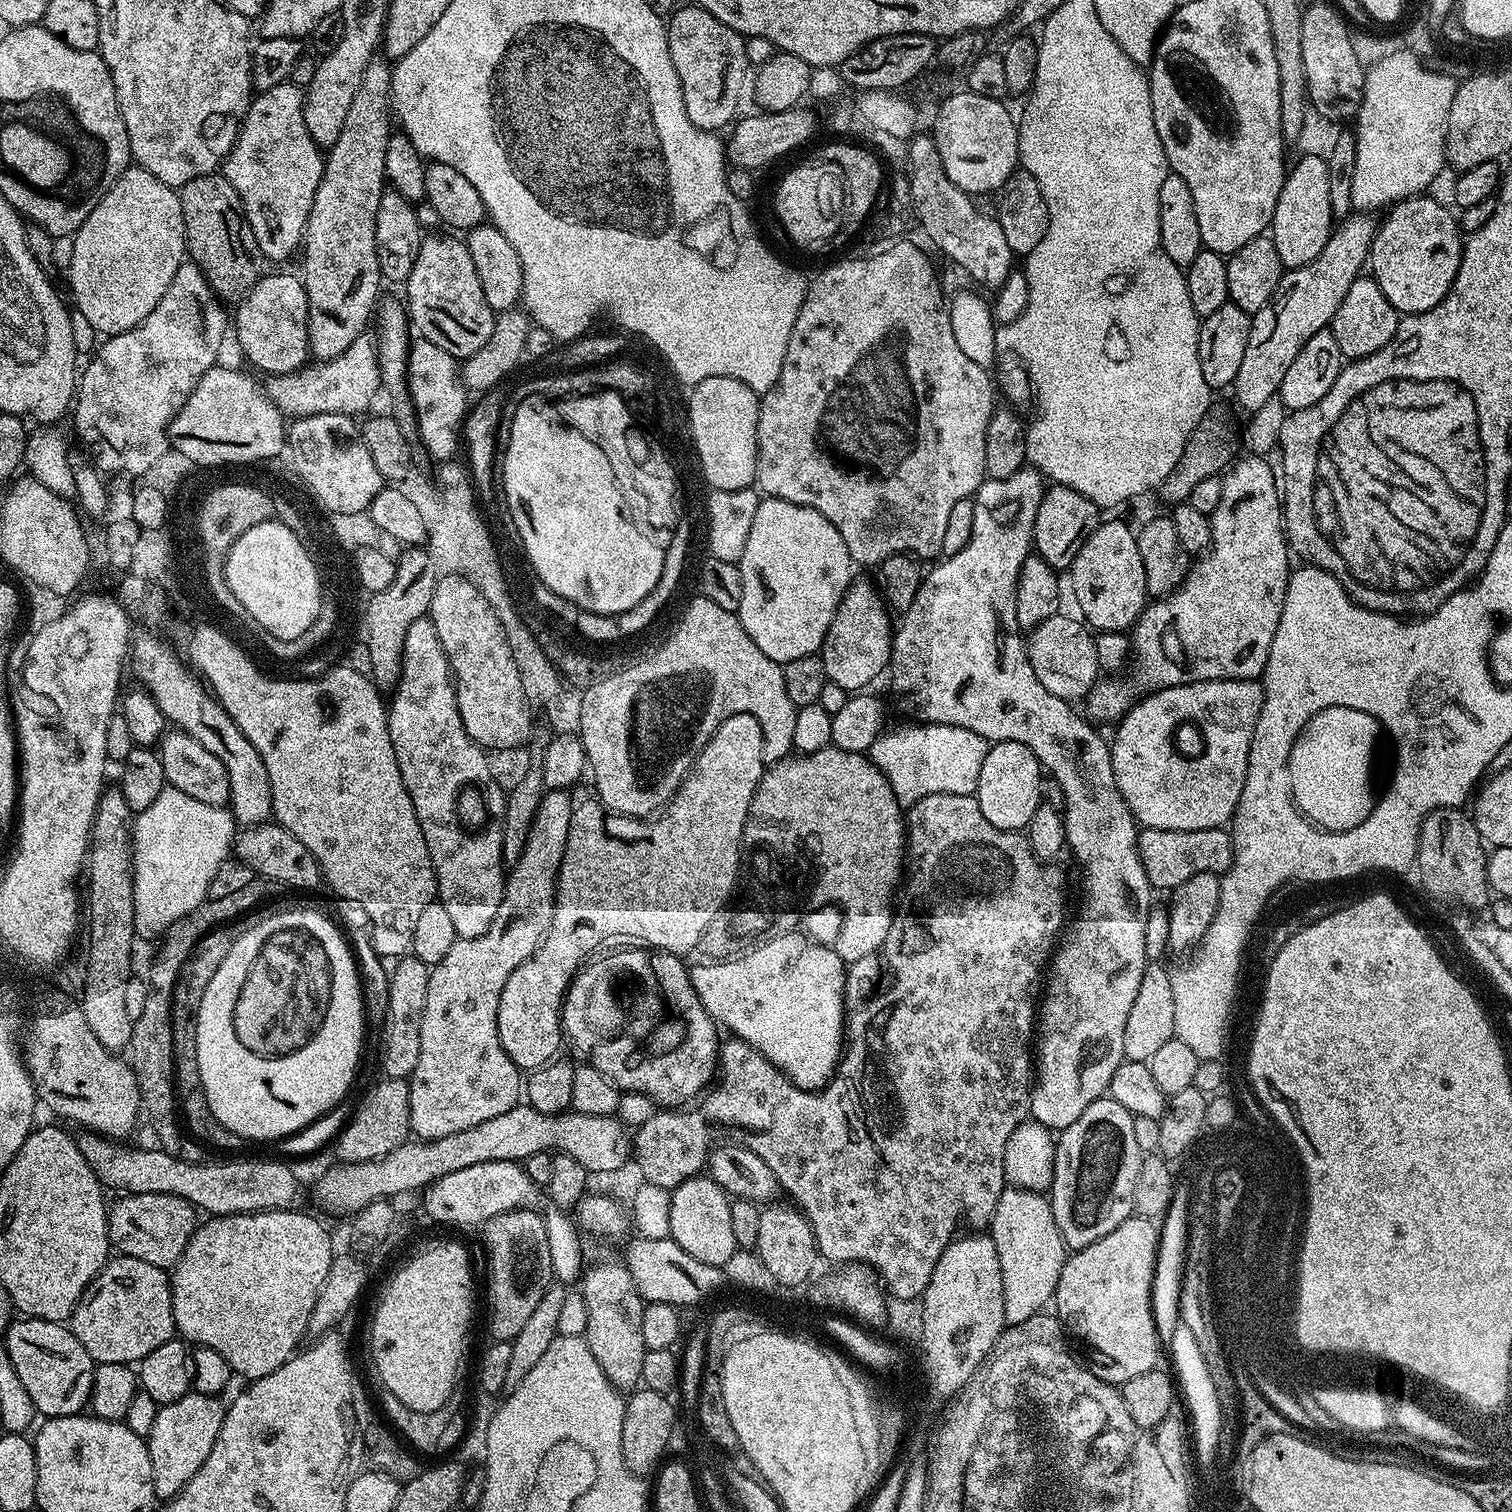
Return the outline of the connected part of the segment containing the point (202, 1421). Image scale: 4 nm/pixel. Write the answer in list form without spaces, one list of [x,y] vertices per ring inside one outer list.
[[[190,1391],[178,1398],[178,1402],[159,1405],[153,1428],[146,1437],[157,1501],[177,1496],[186,1482],[198,1474],[198,1466],[210,1458],[210,1450],[214,1450],[218,1430],[222,1430],[224,1421],[225,1405],[220,1402],[217,1397]]]

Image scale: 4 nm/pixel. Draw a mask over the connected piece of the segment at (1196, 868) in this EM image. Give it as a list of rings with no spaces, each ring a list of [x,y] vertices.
[[[1227,827],[1210,830],[1158,830],[1144,828],[1139,833],[1140,861],[1153,889],[1174,890],[1194,874],[1223,874],[1232,864],[1232,838]]]

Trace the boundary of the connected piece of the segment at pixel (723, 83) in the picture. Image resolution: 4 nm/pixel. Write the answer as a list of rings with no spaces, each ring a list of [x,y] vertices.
[[[695,4],[681,5],[669,17],[667,46],[675,74],[682,86],[683,104],[690,122],[704,131],[719,131],[737,115],[748,70],[747,41],[709,11]]]

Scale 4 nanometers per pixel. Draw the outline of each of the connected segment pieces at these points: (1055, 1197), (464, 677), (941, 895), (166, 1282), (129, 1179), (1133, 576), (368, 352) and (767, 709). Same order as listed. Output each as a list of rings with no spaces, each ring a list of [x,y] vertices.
[[[1101,1098],[1090,1102],[1090,1106],[1086,1106],[1086,1110],[1082,1110],[1076,1121],[1070,1122],[1070,1126],[1066,1126],[1055,1141],[1056,1157],[1050,1199],[1054,1222],[1058,1222],[1058,1230],[1069,1249],[1085,1248],[1098,1242],[1098,1238],[1110,1234],[1110,1230],[1133,1215],[1134,1182],[1138,1182],[1138,1170],[1144,1156],[1138,1150],[1138,1141],[1134,1138],[1132,1118],[1133,1115],[1126,1110],[1126,1106],[1111,1098]]]
[[[441,575],[428,607],[428,616],[434,630],[438,630],[438,642],[442,642],[442,650],[452,665],[458,714],[462,714],[466,734],[485,750],[527,745],[533,735],[534,708],[523,690],[523,680],[514,662],[513,645],[509,633],[508,636],[504,633],[505,621],[497,616],[480,585],[461,576]]]
[[[930,794],[914,802],[906,812],[906,871],[902,876],[904,889],[901,892],[899,889],[882,949],[886,983],[868,1003],[847,1013],[842,1055],[831,1080],[819,1090],[799,1088],[745,1040],[725,1039],[720,1046],[718,1079],[714,1086],[703,1093],[696,1116],[684,1112],[688,1110],[657,1110],[650,1122],[635,1129],[634,1164],[636,1160],[641,1174],[644,1175],[643,1179],[654,1186],[671,1190],[689,1176],[701,1175],[708,1163],[708,1153],[714,1147],[712,1124],[721,1124],[726,1131],[733,1132],[736,1135],[733,1137],[744,1147],[754,1150],[754,1154],[758,1154],[758,1158],[762,1158],[762,1162],[770,1166],[781,1189],[796,1199],[795,1207],[802,1210],[812,1224],[816,1235],[816,1250],[823,1259],[825,1256],[826,1259],[833,1260],[831,1263],[836,1266],[867,1264],[878,1273],[878,1279],[886,1289],[887,1295],[891,1299],[893,1296],[896,1302],[923,1297],[934,1274],[934,1266],[938,1258],[942,1258],[942,1250],[946,1250],[946,1246],[957,1235],[956,1227],[963,1222],[964,1216],[976,1227],[973,1229],[980,1230],[983,1229],[980,1228],[982,1226],[991,1225],[992,1213],[1006,1187],[1003,1170],[1006,1142],[1015,1128],[1027,1121],[1030,1116],[1034,1083],[1032,1047],[1034,1025],[1038,1020],[1038,993],[1042,988],[1042,973],[1057,947],[1058,937],[1066,924],[1064,876],[1052,867],[1056,866],[1041,862],[1034,855],[1028,845],[1028,837],[1023,831],[1002,830],[986,822],[986,814],[982,814],[975,795]]]
[[[116,1254],[89,1282],[70,1317],[74,1338],[86,1346],[96,1364],[135,1365],[150,1350],[170,1342],[177,1335],[172,1313],[172,1285],[165,1269],[150,1266],[142,1258]]]
[[[85,1131],[79,1137],[78,1143],[86,1162],[94,1170],[94,1174],[104,1185],[105,1189],[121,1188],[124,1194],[170,1194],[181,1196],[189,1200],[193,1208],[209,1217],[214,1216],[237,1216],[243,1212],[274,1212],[277,1210],[288,1210],[293,1207],[296,1195],[300,1192],[300,1184],[296,1176],[284,1164],[276,1160],[224,1160],[221,1164],[191,1164],[188,1160],[179,1160],[179,1155],[161,1150],[159,1147],[152,1148],[147,1152],[144,1148],[126,1148],[125,1143],[116,1143],[107,1136],[97,1136],[94,1132]]]
[[[1105,519],[1092,531],[1090,538],[1082,542],[1082,550],[1078,550],[1074,558],[1070,575],[1072,575],[1072,592],[1076,595],[1077,606],[1080,607],[1079,615],[1086,621],[1087,627],[1097,633],[1127,633],[1149,603],[1146,566],[1142,566],[1142,554],[1138,554],[1136,532],[1128,529],[1120,520]]]
[[[363,334],[355,338],[342,354],[332,360],[313,363],[298,372],[269,375],[265,379],[268,381],[263,381],[262,384],[265,394],[285,418],[335,412],[356,418],[359,417],[359,412],[367,413],[380,382],[377,341],[369,336]]]
[[[702,594],[697,595],[697,600],[689,602],[688,609],[685,610],[684,617],[680,620],[680,625],[673,630],[672,637],[653,656],[648,656],[645,660],[640,660],[637,664],[630,665],[629,668],[623,668],[621,667],[613,672],[605,680],[594,682],[588,688],[583,689],[580,708],[581,716],[578,725],[578,735],[581,742],[584,743],[584,749],[588,755],[590,780],[592,776],[593,782],[596,783],[597,794],[595,793],[595,795],[598,797],[599,803],[607,811],[615,812],[617,816],[648,818],[651,817],[651,812],[658,811],[660,807],[661,811],[675,796],[676,791],[680,788],[680,783],[688,775],[689,768],[692,767],[696,757],[699,756],[700,751],[706,746],[709,738],[716,733],[721,722],[734,714],[750,714],[754,718],[758,718],[758,722],[762,726],[762,734],[764,735],[764,750],[769,757],[783,758],[793,751],[792,739],[794,738],[794,718],[796,717],[797,707],[790,702],[790,694],[786,694],[783,667],[775,664],[770,658],[766,658],[766,654],[762,654],[762,650],[758,650],[758,646],[754,646],[750,634],[746,634],[746,630],[742,626],[737,613],[730,610],[722,610],[722,606],[710,602]]]

